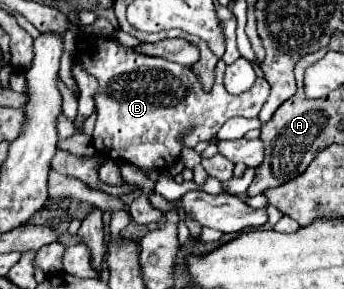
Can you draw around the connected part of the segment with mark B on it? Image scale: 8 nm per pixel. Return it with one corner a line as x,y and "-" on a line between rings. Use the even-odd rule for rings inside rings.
97,37
87,43
83,51
75,57
83,71
89,75
97,77
99,81
99,91
95,93
95,107
97,107
97,121
93,129
93,145
99,155
113,159
113,161
127,161
137,167
145,169
169,169
175,165
181,157
183,145
193,149
199,141
211,141
217,131
223,127
225,121
233,117
257,117
267,95
269,95
269,83
265,79
257,79
251,89
241,93
241,95
231,95
227,93
223,85
223,75
225,75
225,63
219,61
215,65
215,83
211,91
203,91
197,75
191,71
191,67
165,61
161,57
149,57
143,53
133,51
131,47
121,45
115,39
107,37
-
181,131
189,131
185,137
185,143
177,141
177,135

